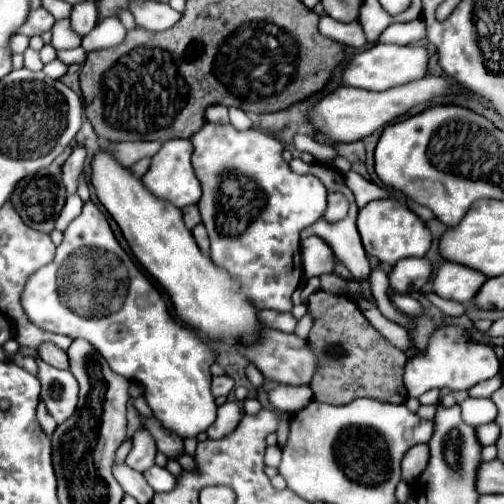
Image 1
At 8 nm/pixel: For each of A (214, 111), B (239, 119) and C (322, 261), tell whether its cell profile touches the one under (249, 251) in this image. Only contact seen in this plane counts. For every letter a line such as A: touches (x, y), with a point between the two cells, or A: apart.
A: touches (216, 122)
B: touches (238, 128)
C: touches (301, 260)

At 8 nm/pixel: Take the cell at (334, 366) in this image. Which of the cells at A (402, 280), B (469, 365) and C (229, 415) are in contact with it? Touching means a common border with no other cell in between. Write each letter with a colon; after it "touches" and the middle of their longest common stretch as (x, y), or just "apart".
A: apart
B: touches (402, 378)
C: apart

